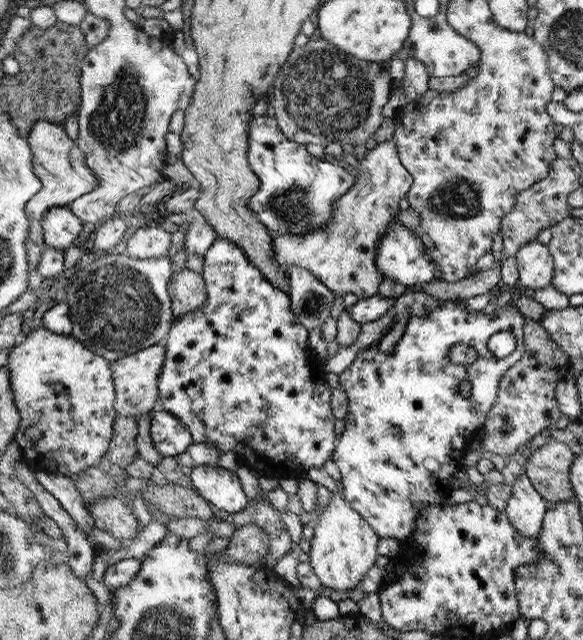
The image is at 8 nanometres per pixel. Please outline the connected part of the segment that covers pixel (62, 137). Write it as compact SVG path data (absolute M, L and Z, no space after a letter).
M40 121L28 140L35 154L36 174L44 181L44 188L27 207L27 213L32 219L43 221L52 209L72 207L80 198L95 192L101 185L100 176L88 166L86 152L77 141L70 138L64 124Z

